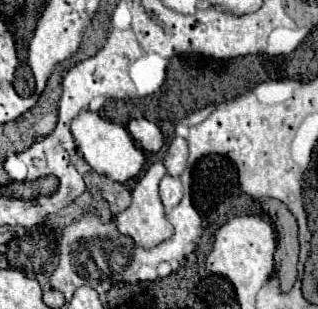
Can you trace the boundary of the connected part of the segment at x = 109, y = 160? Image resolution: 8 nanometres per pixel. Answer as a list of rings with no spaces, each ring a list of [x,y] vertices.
[[[82,110],[76,118],[72,118],[70,132],[72,132],[84,160],[90,164],[92,170],[96,170],[102,176],[108,176],[116,182],[126,182],[128,178],[136,176],[144,166],[146,156],[142,150],[136,148],[128,130],[120,124],[112,124],[110,120],[100,118],[98,114],[94,114],[90,110]]]

